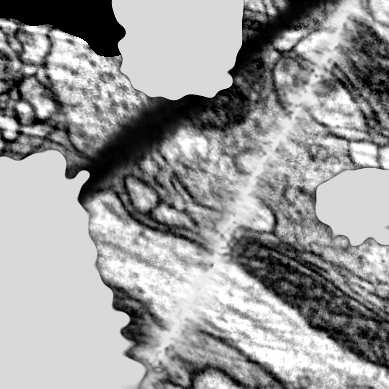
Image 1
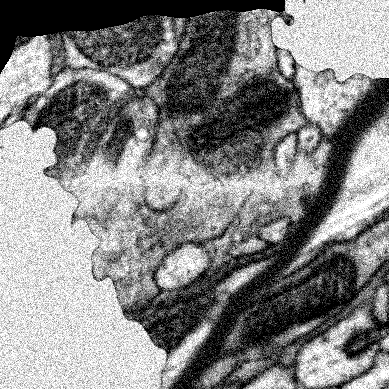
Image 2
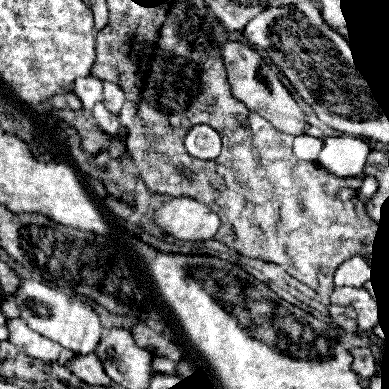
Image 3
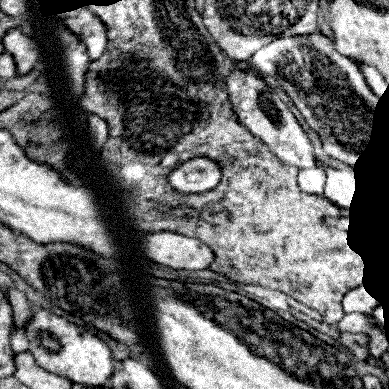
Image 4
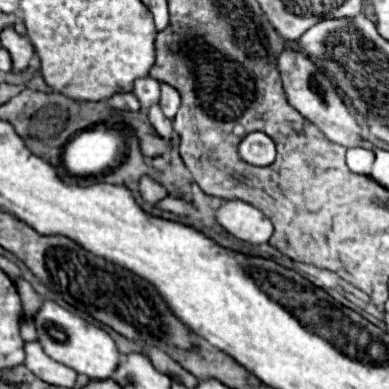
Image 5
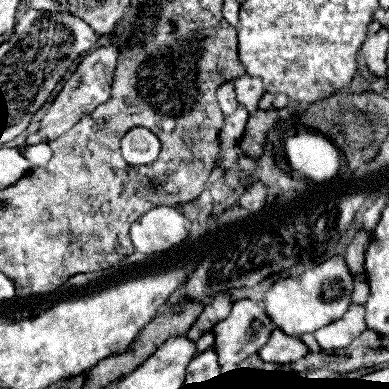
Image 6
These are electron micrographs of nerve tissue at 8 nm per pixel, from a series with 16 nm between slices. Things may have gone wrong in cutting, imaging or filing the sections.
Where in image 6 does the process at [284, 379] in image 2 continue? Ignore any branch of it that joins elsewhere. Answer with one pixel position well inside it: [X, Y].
[248, 323]

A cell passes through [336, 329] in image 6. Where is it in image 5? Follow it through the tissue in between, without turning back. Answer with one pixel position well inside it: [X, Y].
[50, 371]

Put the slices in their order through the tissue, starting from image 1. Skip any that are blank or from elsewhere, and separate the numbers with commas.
1, 2, 4, 5, 3, 6

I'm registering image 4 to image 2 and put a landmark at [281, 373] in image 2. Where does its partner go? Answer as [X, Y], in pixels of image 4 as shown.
[123, 366]

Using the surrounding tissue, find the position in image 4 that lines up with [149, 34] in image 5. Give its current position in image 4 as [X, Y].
[81, 65]

